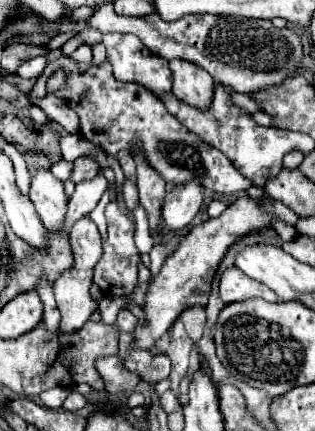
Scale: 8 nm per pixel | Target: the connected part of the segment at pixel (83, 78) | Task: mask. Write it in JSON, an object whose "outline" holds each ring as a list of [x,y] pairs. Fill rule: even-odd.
{"outline":[[[58,57],[56,61],[50,61],[42,71],[42,75],[36,79],[34,87],[30,89],[32,97],[46,95],[46,79],[58,67],[66,67],[70,71],[70,83],[64,89],[56,91],[56,97],[60,97],[72,111],[78,113],[80,135],[86,137],[90,143],[98,145],[106,155],[118,157],[118,151],[122,149],[132,151],[132,143],[140,141],[144,157],[148,159],[150,167],[166,183],[180,185],[196,179],[204,189],[216,193],[246,191],[252,185],[246,177],[242,177],[234,169],[234,165],[224,153],[206,145],[202,139],[196,141],[196,135],[190,135],[184,129],[184,125],[166,111],[164,103],[150,89],[138,83],[116,81],[112,75],[110,59],[106,59],[100,65],[90,65],[86,73],[78,73],[78,63],[72,57]]]}

